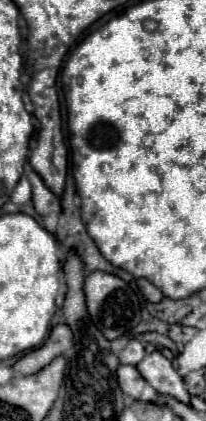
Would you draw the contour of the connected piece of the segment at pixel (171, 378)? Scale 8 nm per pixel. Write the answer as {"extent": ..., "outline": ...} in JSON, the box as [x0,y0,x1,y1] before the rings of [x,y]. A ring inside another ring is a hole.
{"extent":[137,351,189,405],"outline":[[[153,351],[143,357],[143,361],[137,365],[143,379],[161,395],[173,395],[175,399],[189,405],[189,391],[185,387],[183,377],[173,369],[171,361],[161,355],[159,351]]]}

